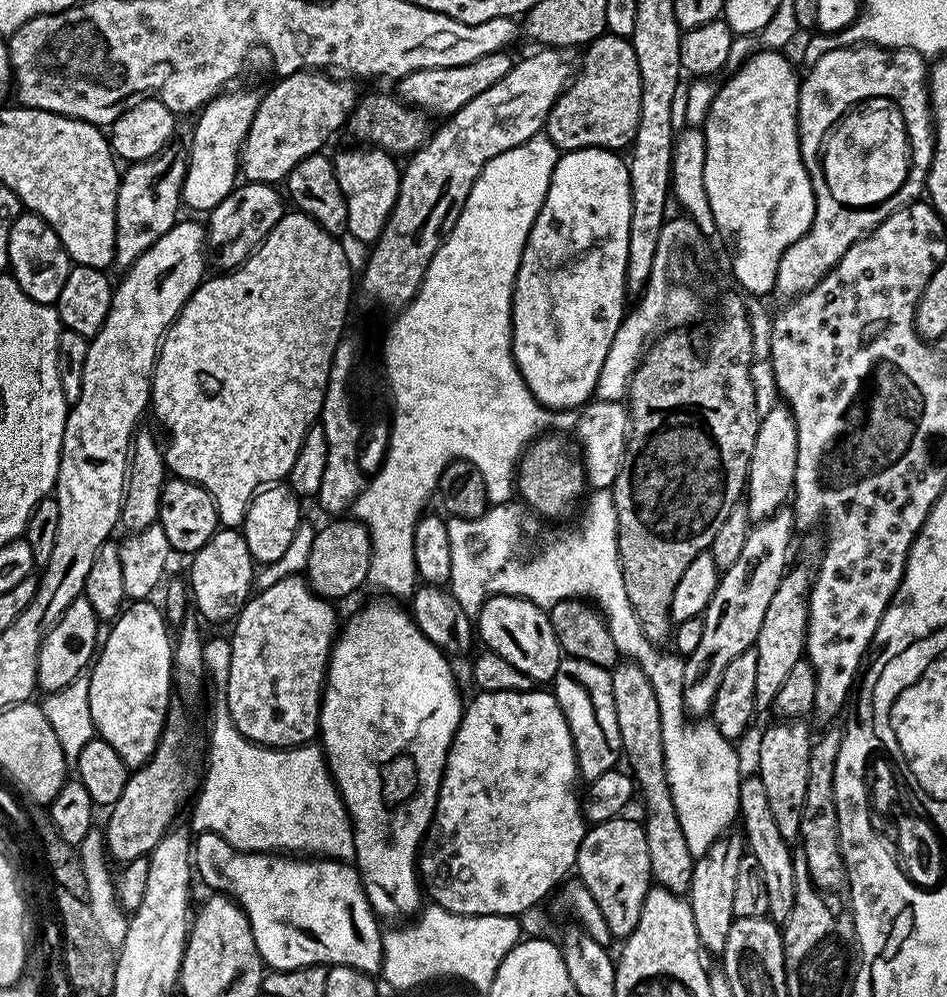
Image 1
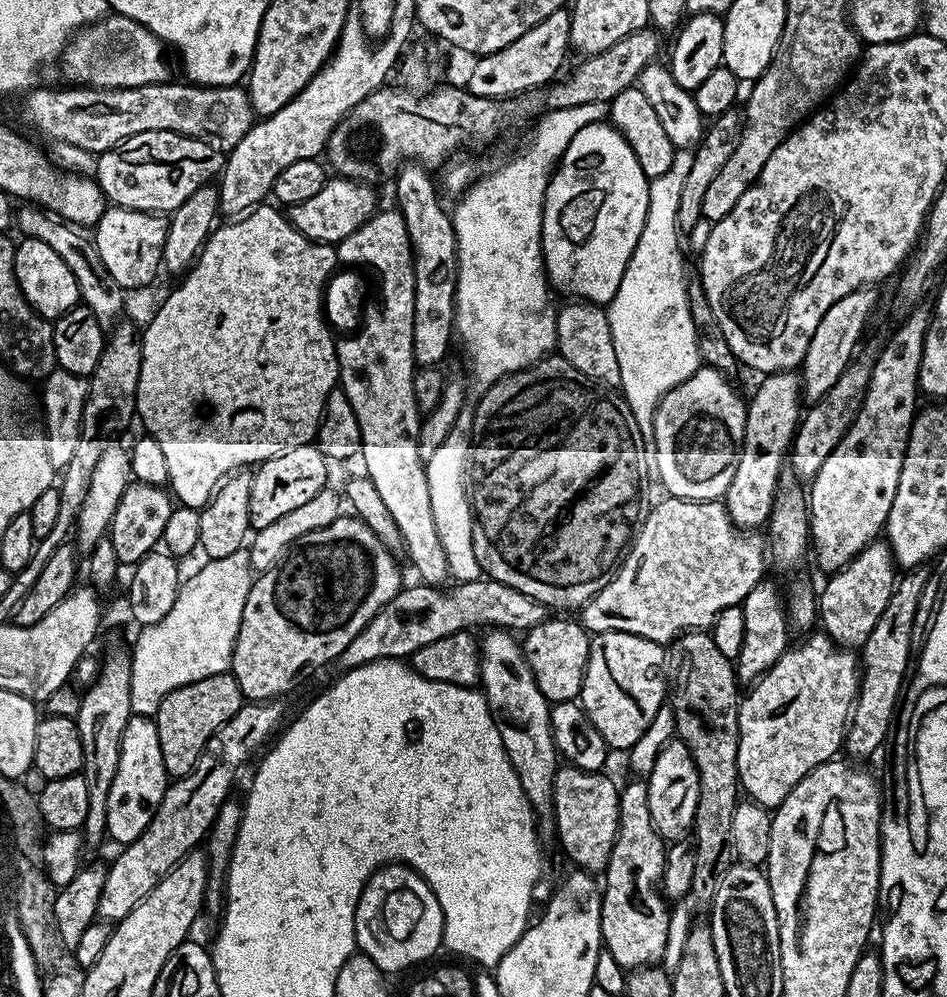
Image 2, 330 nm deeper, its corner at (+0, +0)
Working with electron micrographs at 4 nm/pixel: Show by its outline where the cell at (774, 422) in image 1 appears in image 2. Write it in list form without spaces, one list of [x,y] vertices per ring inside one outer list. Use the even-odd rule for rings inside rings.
[[[865,286],[846,294],[846,298],[838,298],[826,314],[822,314],[822,322],[818,322],[818,330],[814,330],[814,338],[810,338],[810,346],[804,355],[804,362],[799,369],[800,386],[802,396],[805,401],[815,402],[821,400],[842,378],[842,370],[857,355],[856,347],[860,344],[860,335],[864,332],[864,327],[868,324],[868,319],[872,316],[872,311],[876,308],[876,291],[872,286]]]

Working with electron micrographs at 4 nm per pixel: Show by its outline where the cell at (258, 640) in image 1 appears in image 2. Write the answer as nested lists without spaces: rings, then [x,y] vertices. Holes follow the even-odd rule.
[[[342,514],[334,522],[330,522],[330,526],[322,526],[322,530],[314,530],[310,534],[306,534],[302,538],[295,540],[288,547],[284,557],[279,560],[273,568],[266,569],[265,572],[259,573],[253,579],[252,589],[246,598],[246,606],[242,610],[242,622],[238,630],[238,638],[234,646],[234,654],[232,655],[232,666],[230,673],[237,680],[238,686],[241,687],[245,701],[253,700],[275,700],[283,697],[283,692],[291,690],[295,684],[300,684],[319,664],[328,664],[335,661],[342,654],[342,650],[346,650],[346,646],[350,646],[350,642],[354,639],[354,634],[358,634],[366,626],[366,622],[370,622],[370,618],[374,618],[374,614],[378,614],[378,610],[382,610],[382,606],[386,606],[386,602],[390,602],[390,598],[394,598],[402,587],[400,581],[400,568],[396,565],[393,549],[384,545],[382,538],[378,538],[378,534],[374,534],[374,530],[370,530],[370,526],[366,526],[366,522],[361,520],[355,514]]]

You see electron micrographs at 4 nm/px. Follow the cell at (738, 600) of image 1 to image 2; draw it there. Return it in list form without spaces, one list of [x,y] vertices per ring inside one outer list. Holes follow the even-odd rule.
[[[673,738],[664,747],[662,754],[658,754],[658,762],[654,762],[654,770],[646,777],[646,783],[650,798],[650,818],[660,837],[665,842],[685,839],[691,833],[698,810],[700,783],[694,758],[679,738]]]

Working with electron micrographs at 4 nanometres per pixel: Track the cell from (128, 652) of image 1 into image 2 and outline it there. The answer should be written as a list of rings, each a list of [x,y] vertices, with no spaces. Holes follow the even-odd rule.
[[[132,715],[122,734],[118,774],[114,774],[114,786],[110,786],[110,798],[106,802],[107,835],[113,836],[120,846],[134,843],[146,830],[146,826],[150,826],[169,783],[170,777],[163,765],[155,719]]]

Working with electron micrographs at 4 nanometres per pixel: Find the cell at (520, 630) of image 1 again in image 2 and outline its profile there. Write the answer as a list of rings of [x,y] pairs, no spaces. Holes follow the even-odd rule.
[[[545,618],[541,624],[528,629],[522,636],[524,657],[538,682],[538,690],[542,690],[542,694],[552,704],[576,700],[584,681],[590,636],[583,624],[572,620]]]

